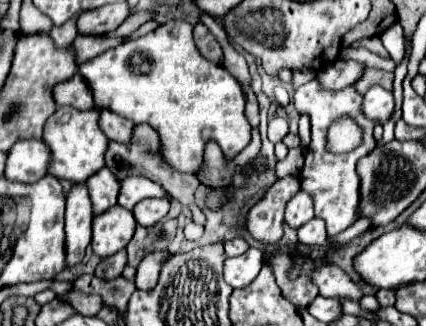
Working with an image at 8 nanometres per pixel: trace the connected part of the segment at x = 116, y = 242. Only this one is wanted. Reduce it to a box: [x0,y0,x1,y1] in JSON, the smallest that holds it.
[92,204,136,258]

